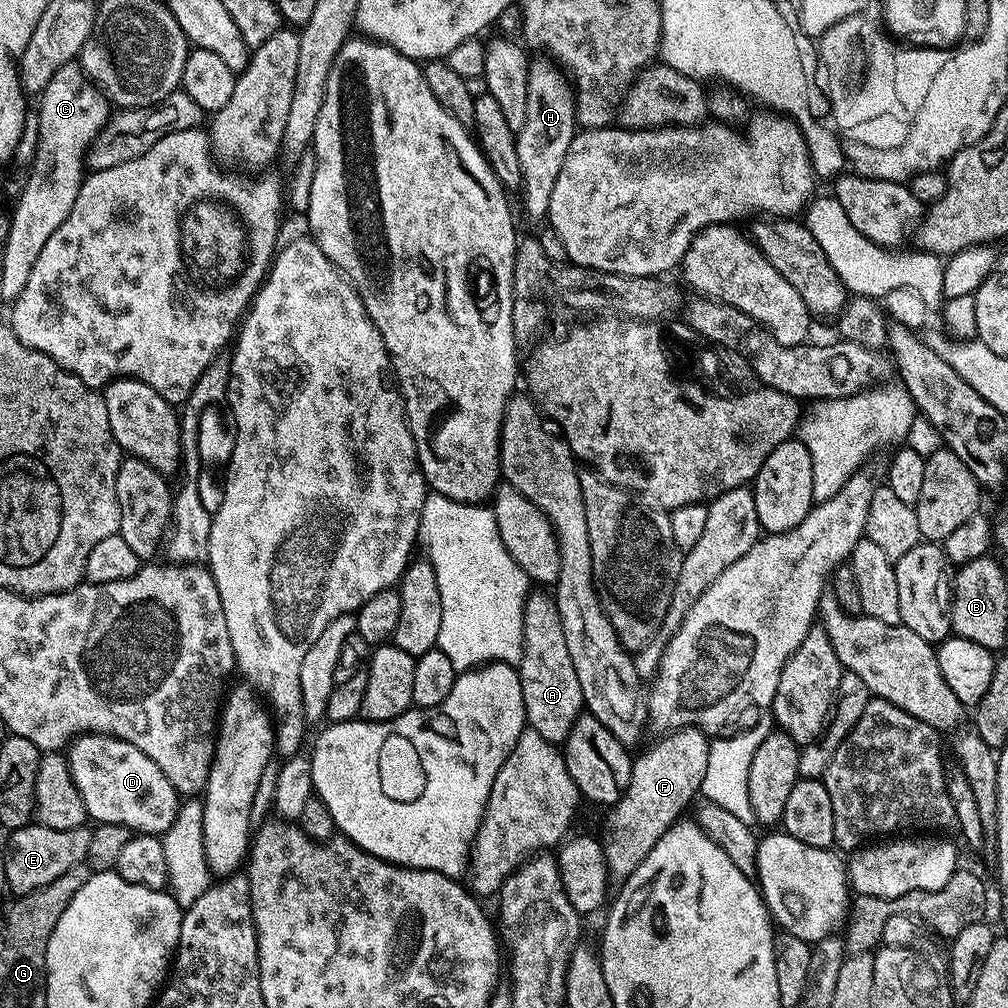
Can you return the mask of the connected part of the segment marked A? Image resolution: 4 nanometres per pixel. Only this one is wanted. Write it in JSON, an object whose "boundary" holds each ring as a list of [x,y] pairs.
{"boundary":[[[551,595],[535,596],[527,613],[522,658],[518,665],[524,719],[527,727],[538,730],[542,738],[560,746],[567,740],[576,720],[582,715],[582,686],[578,686],[578,674],[574,674],[570,650],[566,650],[566,634],[562,630],[562,618],[558,614],[555,599]]]}

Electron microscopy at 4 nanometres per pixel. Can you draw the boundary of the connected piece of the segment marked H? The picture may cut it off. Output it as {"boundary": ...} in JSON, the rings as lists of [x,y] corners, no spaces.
{"boundary":[[[544,62],[529,63],[526,122],[522,122],[522,130],[515,133],[524,192],[524,212],[530,219],[541,221],[547,217],[550,194],[554,194],[554,182],[558,182],[558,170],[562,170],[570,142],[578,131],[576,100],[571,85],[553,65],[550,66]]]}

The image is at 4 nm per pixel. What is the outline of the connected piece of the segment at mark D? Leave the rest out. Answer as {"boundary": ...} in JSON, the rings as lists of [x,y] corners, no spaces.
{"boundary":[[[80,734],[66,748],[66,759],[74,786],[82,796],[89,817],[102,824],[113,824],[116,820],[124,820],[122,826],[132,829],[136,834],[162,834],[174,822],[176,811],[182,800],[175,786],[158,770],[138,746],[120,740],[117,736],[102,736],[99,734]]]}

